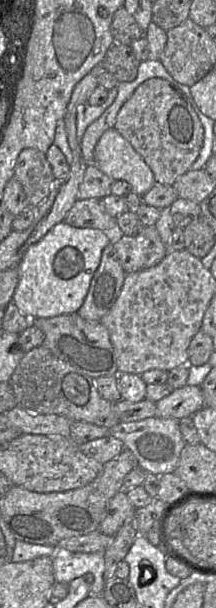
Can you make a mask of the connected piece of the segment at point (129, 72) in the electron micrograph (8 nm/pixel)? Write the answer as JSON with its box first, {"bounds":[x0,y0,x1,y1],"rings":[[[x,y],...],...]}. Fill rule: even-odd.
{"bounds":[102,43,140,82],"rings":[[[114,43],[106,53],[102,67],[118,82],[131,82],[137,77],[140,62],[136,58],[131,44]]]}

